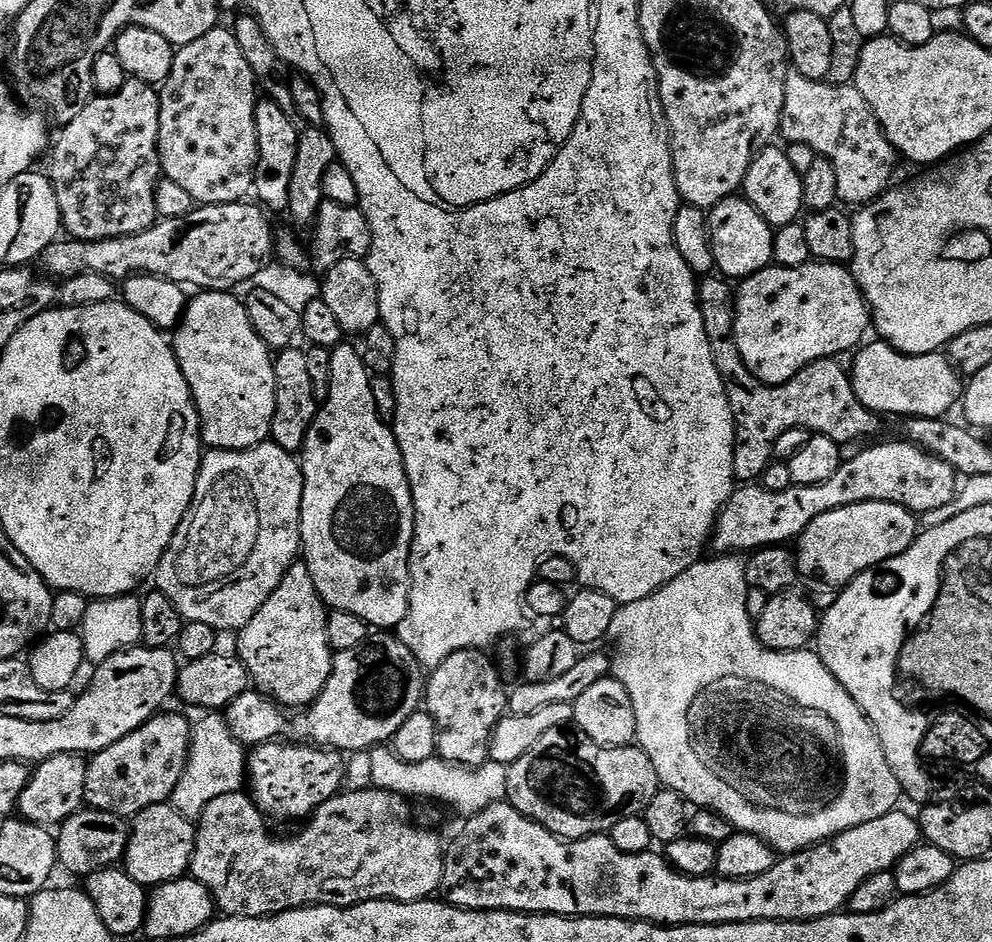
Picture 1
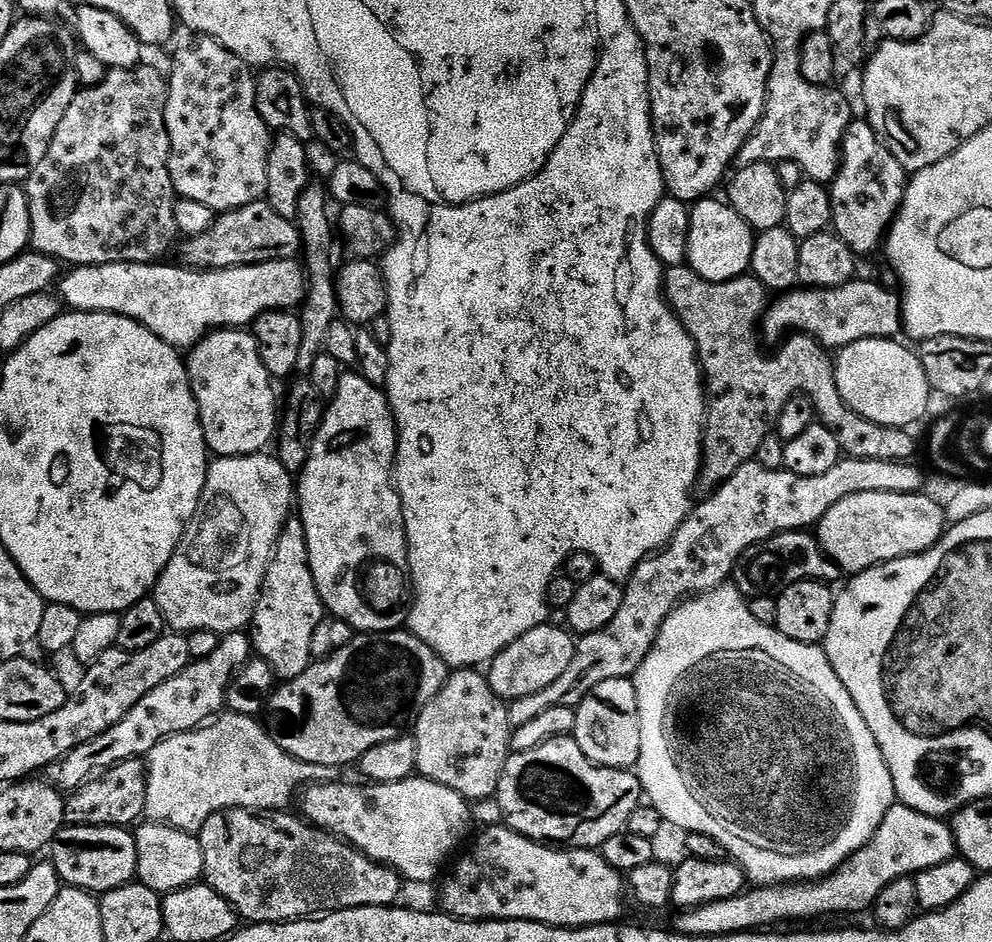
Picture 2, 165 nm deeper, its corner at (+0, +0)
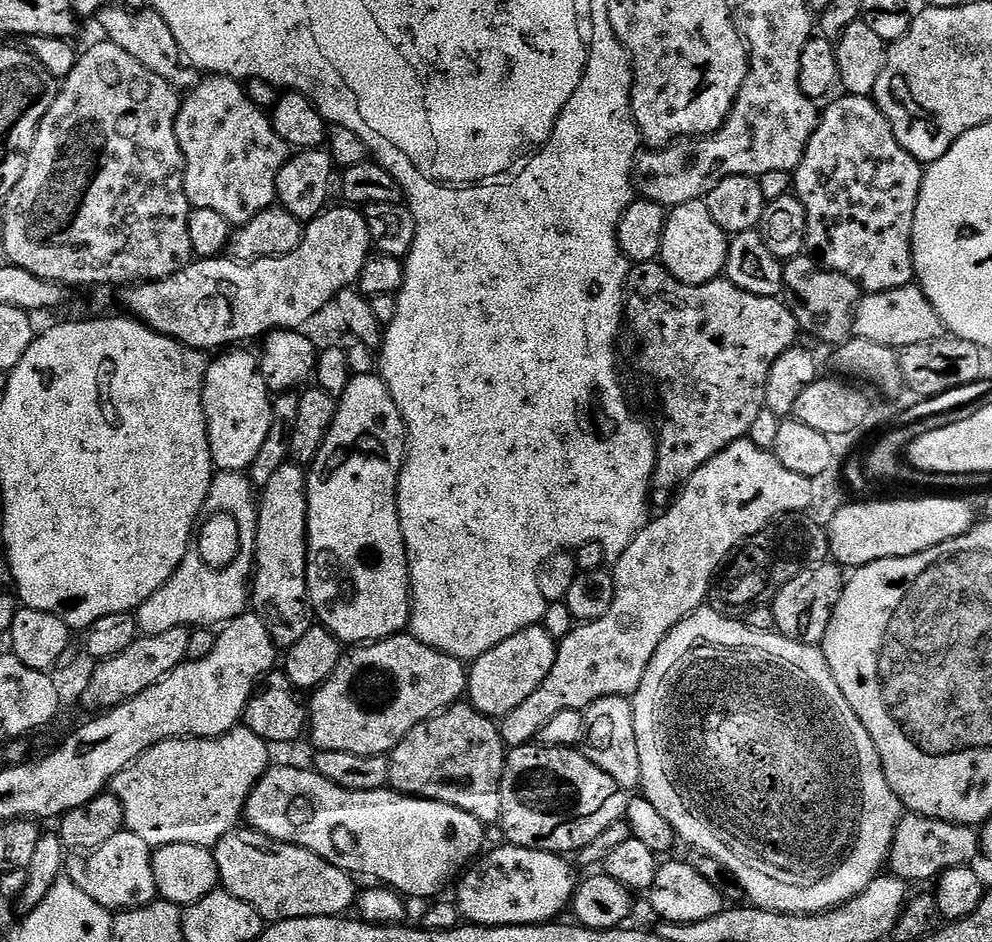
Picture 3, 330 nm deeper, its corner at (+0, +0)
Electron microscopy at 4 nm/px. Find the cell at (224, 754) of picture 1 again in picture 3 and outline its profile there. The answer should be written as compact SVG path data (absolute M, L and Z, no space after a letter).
M243 726L231 728L221 736L164 740L119 772L112 779L110 792L122 802L125 829L138 834L138 838L142 838L142 842L149 844L153 850L174 846L178 842L215 849L216 843L241 823L255 784L270 767L268 752L270 745Z

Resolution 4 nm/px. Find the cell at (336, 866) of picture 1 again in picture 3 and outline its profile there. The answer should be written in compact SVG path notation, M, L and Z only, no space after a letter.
M238 826L233 832L226 834L226 838L216 843L214 851L223 891L234 894L234 898L242 898L246 906L254 906L254 910L258 910L258 914L266 922L315 916L343 917L347 913L344 911L351 904L353 907L357 903L358 887L356 888L355 884L357 881L347 872L302 846L272 840L252 827Z

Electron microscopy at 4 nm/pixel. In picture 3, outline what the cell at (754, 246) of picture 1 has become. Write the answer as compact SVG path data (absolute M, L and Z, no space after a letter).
M704 200L679 204L668 212L658 260L669 274L683 284L705 284L723 273L729 239L722 226L718 226L714 218L710 218L710 210Z

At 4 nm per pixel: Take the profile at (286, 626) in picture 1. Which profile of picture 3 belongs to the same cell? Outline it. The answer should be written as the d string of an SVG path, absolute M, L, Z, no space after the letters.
M295 462L282 465L270 477L258 500L250 608L262 618L272 641L284 650L298 642L314 623L308 599L308 478L305 469Z

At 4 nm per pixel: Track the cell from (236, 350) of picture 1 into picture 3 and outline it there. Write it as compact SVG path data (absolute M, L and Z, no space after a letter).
M228 350L217 360L213 359L204 376L204 417L208 423L208 445L212 455L212 463L221 472L244 472L258 458L258 450L262 450L262 442L266 442L266 434L270 434L272 421L272 402L266 382L260 373L260 362L255 355L248 352Z

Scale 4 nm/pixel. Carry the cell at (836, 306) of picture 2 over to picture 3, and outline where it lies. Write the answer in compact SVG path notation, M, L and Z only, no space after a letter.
M915 283L902 286L898 290L861 295L856 315L852 317L852 330L861 340L897 350L906 346L918 346L918 342L941 339L946 332L930 298L926 298L924 291Z

